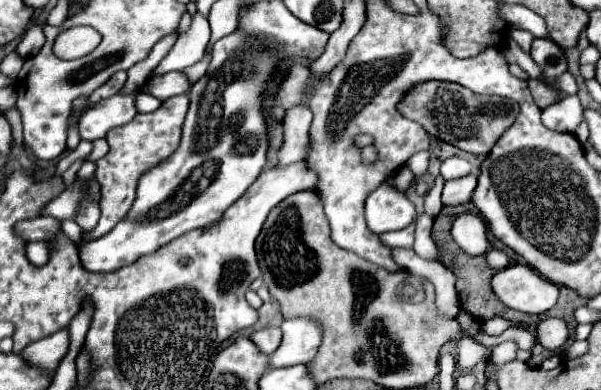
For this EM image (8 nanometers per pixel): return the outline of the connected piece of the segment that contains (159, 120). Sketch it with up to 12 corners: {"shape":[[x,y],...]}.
{"shape":[[188,96],[136,114],[106,136],[96,162],[100,222],[110,232],[134,202],[138,180],[174,154]]}

